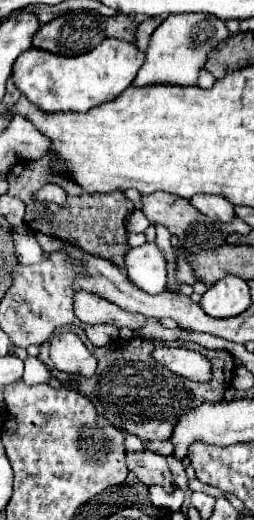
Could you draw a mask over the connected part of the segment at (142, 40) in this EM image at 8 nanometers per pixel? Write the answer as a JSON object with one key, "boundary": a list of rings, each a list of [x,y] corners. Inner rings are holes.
{"boundary":[[[154,16],[154,18],[146,18],[144,22],[138,24],[138,32],[136,32],[136,40],[134,40],[134,46],[142,52],[146,52],[146,46],[148,46],[148,40],[152,36],[152,32],[164,22],[166,16]]]}

